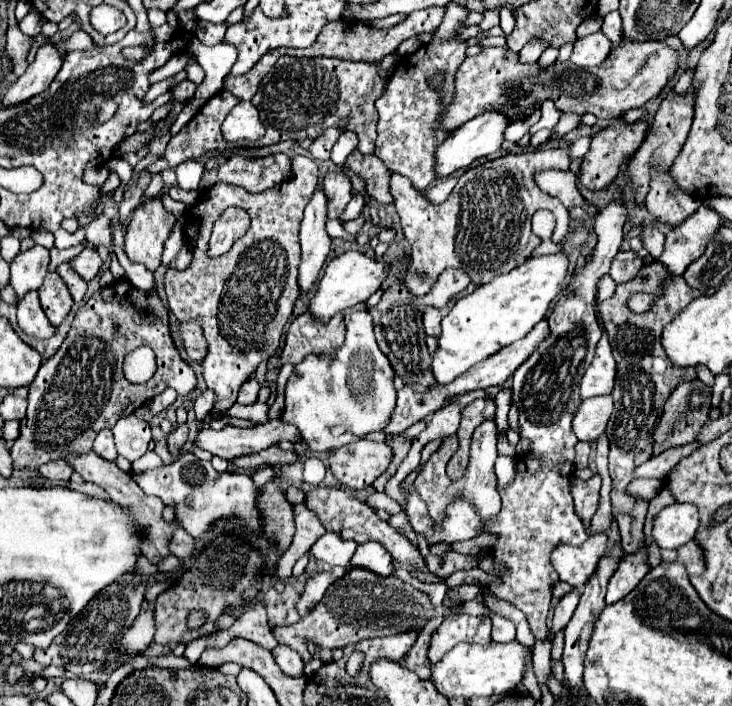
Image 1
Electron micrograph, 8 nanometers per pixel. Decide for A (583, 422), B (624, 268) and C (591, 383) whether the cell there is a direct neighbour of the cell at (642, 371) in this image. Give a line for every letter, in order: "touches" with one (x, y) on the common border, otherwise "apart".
A: touches (610, 413)
B: touches (632, 277)
C: touches (613, 359)

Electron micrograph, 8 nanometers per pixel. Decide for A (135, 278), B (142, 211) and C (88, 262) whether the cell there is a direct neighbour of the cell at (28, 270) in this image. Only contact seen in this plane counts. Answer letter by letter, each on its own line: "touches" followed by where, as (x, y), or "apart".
A: apart
B: apart
C: apart

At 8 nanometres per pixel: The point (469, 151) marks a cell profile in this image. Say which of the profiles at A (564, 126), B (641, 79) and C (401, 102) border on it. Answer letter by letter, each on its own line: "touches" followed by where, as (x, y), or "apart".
A: apart
B: touches (480, 115)
C: touches (433, 156)

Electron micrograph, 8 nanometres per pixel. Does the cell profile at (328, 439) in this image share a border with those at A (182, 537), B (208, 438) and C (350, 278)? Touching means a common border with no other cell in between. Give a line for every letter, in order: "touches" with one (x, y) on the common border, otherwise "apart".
A: apart
B: touches (294, 428)
C: touches (351, 309)

